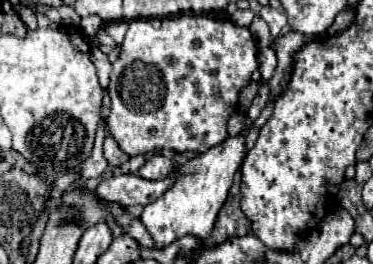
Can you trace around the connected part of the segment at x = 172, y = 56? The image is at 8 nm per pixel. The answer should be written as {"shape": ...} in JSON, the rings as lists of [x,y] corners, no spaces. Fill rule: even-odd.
{"shape":[[[178,16],[178,18],[164,18],[160,28],[154,28],[150,20],[132,20],[130,28],[124,36],[122,42],[122,52],[118,56],[118,60],[112,64],[112,72],[110,72],[110,116],[108,116],[108,126],[110,126],[110,134],[114,136],[114,140],[118,142],[118,146],[128,154],[128,156],[140,156],[140,154],[148,154],[148,152],[156,152],[156,150],[172,150],[172,152],[196,152],[196,154],[204,154],[206,150],[210,150],[212,146],[224,142],[228,138],[228,118],[238,110],[238,94],[240,90],[250,82],[252,72],[258,68],[258,48],[256,42],[250,34],[248,28],[236,26],[232,20],[224,20],[224,18],[208,18],[208,16]]]}

